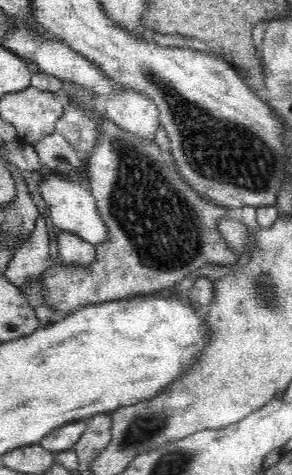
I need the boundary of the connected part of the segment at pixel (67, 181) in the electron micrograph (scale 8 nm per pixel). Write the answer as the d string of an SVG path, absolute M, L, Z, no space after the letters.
M43 170L41 177L39 191L50 209L53 224L59 230L73 233L94 246L100 245L108 239L108 226L98 213L96 198L85 183L72 181L68 175L52 172L51 170Z

